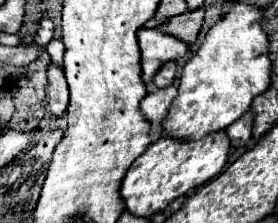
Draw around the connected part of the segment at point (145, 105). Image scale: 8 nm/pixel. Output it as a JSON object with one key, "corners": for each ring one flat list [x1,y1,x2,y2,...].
{"corners":[[168,85,168,87,162,87,158,91,152,91,148,93,142,101,140,101,140,113,144,115,144,119,148,123,152,123,152,127,158,127,164,117,168,115,168,107,172,103,172,99,176,97,176,87,174,85]]}

